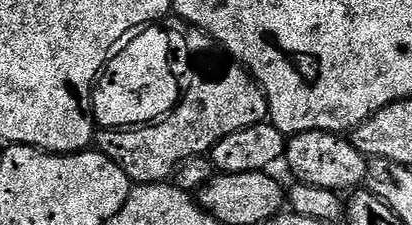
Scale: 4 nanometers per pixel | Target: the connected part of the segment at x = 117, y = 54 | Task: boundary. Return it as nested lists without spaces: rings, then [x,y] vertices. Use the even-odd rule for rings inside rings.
[[[158,23],[138,29],[128,35],[108,55],[107,65],[95,81],[95,90],[91,94],[91,110],[95,123],[100,129],[141,128],[170,116],[181,99],[181,80],[175,77],[171,69],[171,43],[166,27]]]

